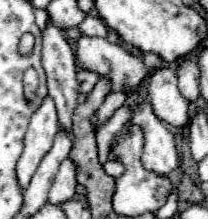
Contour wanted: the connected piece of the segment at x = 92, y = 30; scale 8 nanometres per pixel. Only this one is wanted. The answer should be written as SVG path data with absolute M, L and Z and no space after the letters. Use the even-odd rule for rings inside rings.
M87 16L83 20L83 26L79 26L79 30L83 36L101 36L101 38L109 36L109 28L99 16Z

